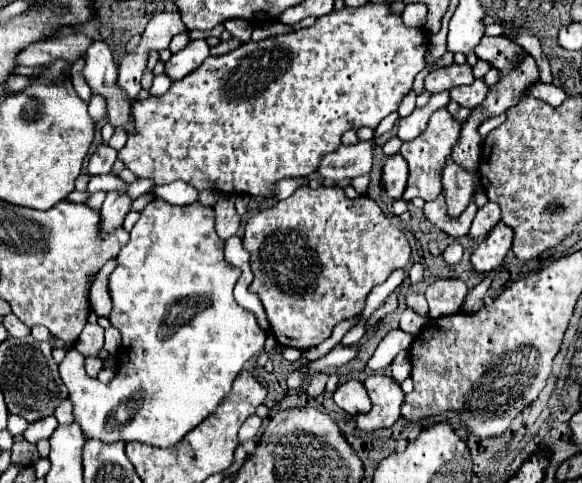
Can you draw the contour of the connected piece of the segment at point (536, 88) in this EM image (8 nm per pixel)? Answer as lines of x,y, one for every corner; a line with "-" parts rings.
542,82
532,84
530,90
526,90
526,94
528,94
528,96
536,96
536,98
540,98
540,100
546,100
546,102
552,104
552,106
562,104
562,100
566,98
566,94
564,94
562,88
558,88
558,86
554,86
554,84
542,84

